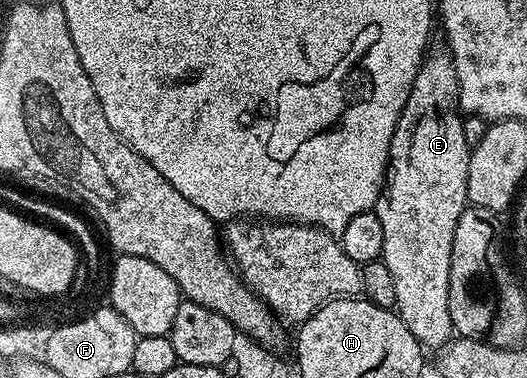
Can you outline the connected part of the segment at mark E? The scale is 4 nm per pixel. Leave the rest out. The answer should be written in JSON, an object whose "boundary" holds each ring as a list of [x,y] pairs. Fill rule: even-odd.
{"boundary":[[[446,49],[434,51],[424,58],[417,81],[413,81],[409,101],[405,101],[405,109],[397,121],[383,190],[379,192],[379,200],[375,202],[373,210],[385,233],[382,260],[393,277],[397,292],[394,310],[420,345],[427,349],[442,349],[453,338],[449,317],[449,265],[453,253],[453,232],[457,229],[457,221],[461,221],[461,213],[469,206],[467,182],[472,148],[465,141],[464,116],[457,106],[459,82],[451,53]]]}

